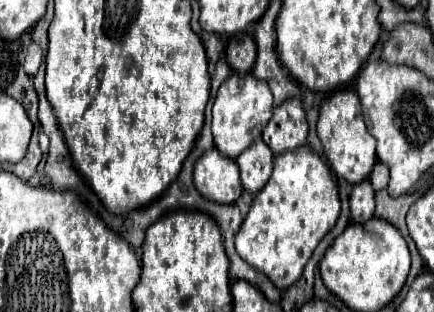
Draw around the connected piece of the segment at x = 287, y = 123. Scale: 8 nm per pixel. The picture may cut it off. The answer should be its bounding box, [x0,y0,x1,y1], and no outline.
[262,98,308,156]

